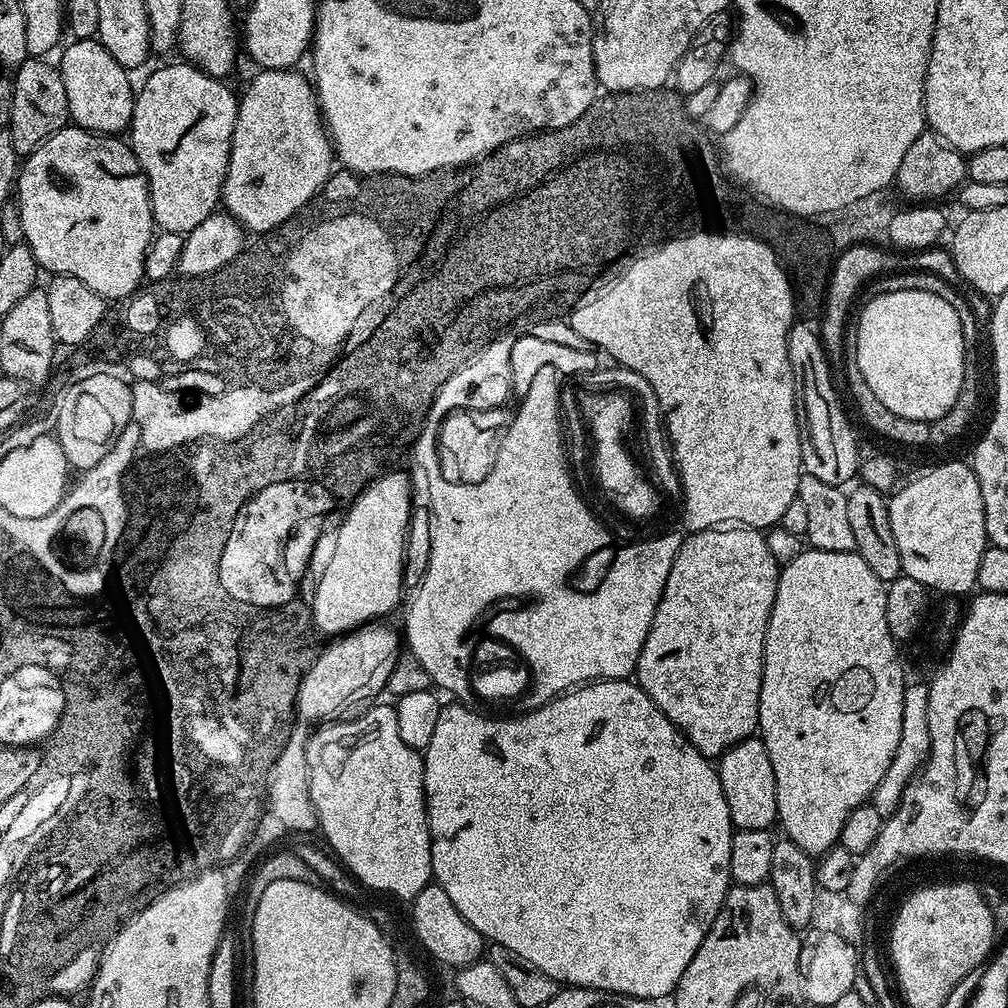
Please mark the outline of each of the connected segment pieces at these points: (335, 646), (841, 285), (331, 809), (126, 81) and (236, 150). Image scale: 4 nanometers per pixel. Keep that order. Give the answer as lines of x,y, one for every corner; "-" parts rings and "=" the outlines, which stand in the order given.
369,622
333,640
336,641
316,660
316,672
320,677
316,677
312,670
305,671
300,677
296,710
306,716
319,714
321,717
328,716
324,718
332,718
335,717
332,716
335,712
342,711
348,700
348,688
344,684
350,683
352,676
356,676
356,684
362,691
368,692
373,688
374,691
383,693
390,678
390,670
402,655
401,637
383,622
=
856,244
845,247
835,257
830,268
830,275
826,280
826,291
823,297
823,313
818,320
818,331
820,339
824,341
824,350
829,361
838,362
845,359
846,344
844,339
850,336
850,320
848,315
852,312
852,303
856,300
856,295
860,292
863,284
871,282
875,276
884,276
887,272
912,272
917,268
920,272
929,272
932,276
937,276
944,284
949,284
952,288
960,291
963,307
973,311
976,323
980,326
988,326
992,323
993,301
984,296
974,286
970,286
958,274
958,266
954,266
954,258
951,251
944,246
933,246
925,248
923,252
901,252
899,250
889,250
884,246
875,244
=
376,704
369,712
361,714
357,720
348,720
345,724
328,722
325,728
317,727
308,739
308,749
305,751
308,763
309,798
312,800
312,809
316,812
319,831
324,831
328,844
340,855
340,860
365,884
376,892
389,892
392,896
404,902
410,902
430,883
432,875
432,839
428,829
428,807
424,804
424,758
417,749
406,746
402,742
402,734
398,731
398,714
395,707
389,704
=
99,39
72,40
64,53
59,53
60,77
66,86
66,102
71,123
87,132
120,134
131,125
136,92
129,69
122,67
100,44
=
266,68
257,71
257,76
248,84
244,96
239,97
236,106
236,125
234,126
234,134
232,135
232,145
230,146
230,162
226,170
226,178
224,179
224,190
222,193
222,208
228,215
232,216
239,222
240,227
252,234
261,234
273,232
279,224
284,220
290,219
300,208
305,208
310,201
315,198
317,192
323,187
329,176
334,171
334,149
328,130
324,126
324,121
320,114
320,101
316,98
316,90
313,81
307,75
304,76
300,70
289,70
287,68

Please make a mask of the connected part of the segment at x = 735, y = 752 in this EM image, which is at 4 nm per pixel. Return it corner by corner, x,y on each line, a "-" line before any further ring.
749,738
728,748
723,756
719,757
718,771
733,829
771,829
777,823
778,794
774,786
774,766
770,766
770,754
766,754
763,740

